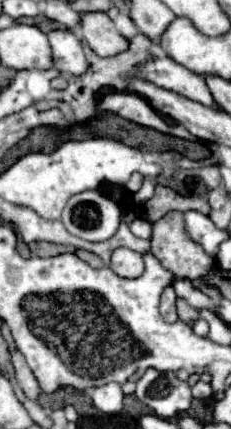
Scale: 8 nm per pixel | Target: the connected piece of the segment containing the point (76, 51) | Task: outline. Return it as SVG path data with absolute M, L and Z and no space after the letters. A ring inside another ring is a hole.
M69 29L51 31L49 43L53 49L53 69L57 69L59 73L65 73L67 77L71 75L77 77L87 71L83 43L73 31Z

